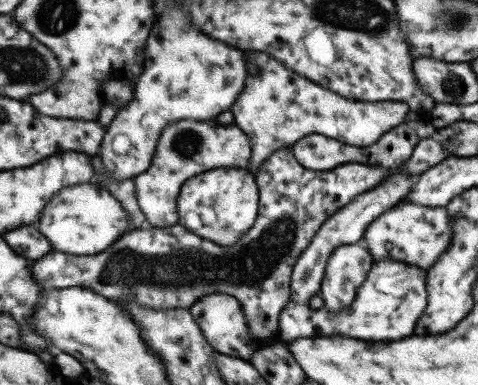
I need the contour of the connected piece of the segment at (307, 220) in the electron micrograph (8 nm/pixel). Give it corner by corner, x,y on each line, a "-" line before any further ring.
433,136
419,138
412,150
412,153
410,154
410,158
406,162
402,163
398,168
369,167
368,165
360,165
358,163
346,163
345,165
328,171
312,171
310,169
303,169
303,167
295,161
295,155
292,153
291,147
282,147
282,149
279,149
276,153
272,154
272,156
260,167
260,172
256,173
261,197
259,216
256,218
256,225
252,226
252,228
250,228
250,230
248,230
248,232
238,240
238,243
235,245
235,249
232,249
230,246
222,246
222,244
216,243
212,240
204,239
203,237
196,235
187,227
184,227
182,224
174,225
174,227
154,227
147,224
145,227
134,228
131,231
124,233
124,235
120,237
120,240
116,240
116,243
112,245
110,249
95,256
80,257
69,253
58,253
58,251
56,251
56,253
50,253
48,257
44,255
44,259
40,259
40,261
36,260
34,267
32,267
32,272
34,272
36,282
44,286
46,289
86,288
95,291
98,294
103,294
104,297
111,298
112,300
136,299
142,307
146,307
146,309
156,309
156,311
164,311
168,309
174,310
178,308
190,310
190,307
192,307
198,299
202,299
204,295
220,293
232,295
237,297
238,301
240,301
244,307
244,313
246,313
246,317
248,317
248,327
250,327
250,339
252,339
252,343
260,345
260,348
274,346
280,341
280,313
285,309
284,303
288,301
288,279
290,279
290,269
295,267
295,263
299,259
299,256
302,255
302,252
306,250
307,245
311,243
312,239
314,239
315,233
320,227
322,227
323,222
334,215
334,213
338,211
339,208
342,208
343,205
350,203
356,195
360,195
360,193
364,193
364,191
368,191
368,189
372,189
372,187
376,187
376,185
384,183
390,175
394,175
394,173
404,173
404,175
416,176
417,174
421,174
428,170
428,168
437,165
440,161
447,159
450,155
451,153
448,153
448,150
446,150
440,142
436,141

